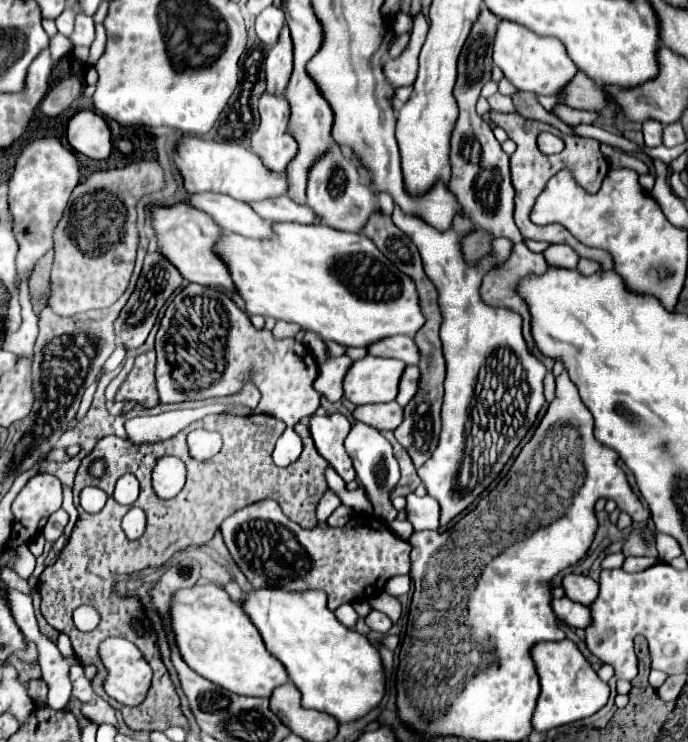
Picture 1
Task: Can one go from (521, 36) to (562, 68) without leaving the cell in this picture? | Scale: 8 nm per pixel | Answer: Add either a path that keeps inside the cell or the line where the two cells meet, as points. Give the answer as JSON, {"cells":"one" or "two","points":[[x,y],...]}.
{"cells":"one","points":[[533,60],[557,73]]}

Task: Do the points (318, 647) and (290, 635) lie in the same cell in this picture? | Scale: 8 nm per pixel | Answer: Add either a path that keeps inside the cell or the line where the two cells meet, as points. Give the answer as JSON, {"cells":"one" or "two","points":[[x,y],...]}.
{"cells":"one","points":[[305,636]]}

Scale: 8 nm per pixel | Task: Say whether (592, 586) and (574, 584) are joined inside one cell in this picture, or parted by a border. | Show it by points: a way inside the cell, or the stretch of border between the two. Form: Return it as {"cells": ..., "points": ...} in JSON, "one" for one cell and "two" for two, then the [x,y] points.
{"cells":"one","points":[[583,584]]}

